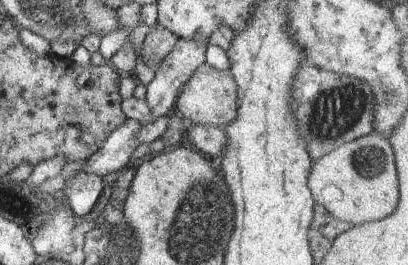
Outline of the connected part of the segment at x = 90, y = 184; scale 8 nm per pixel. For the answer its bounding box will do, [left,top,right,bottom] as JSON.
[65,173,102,218]

